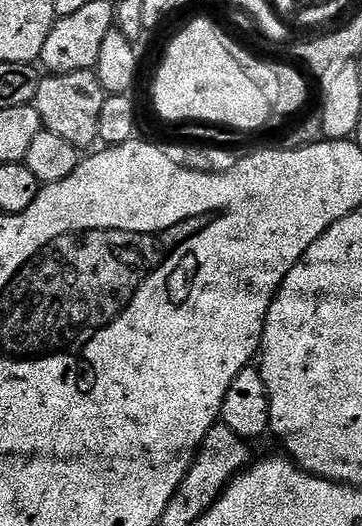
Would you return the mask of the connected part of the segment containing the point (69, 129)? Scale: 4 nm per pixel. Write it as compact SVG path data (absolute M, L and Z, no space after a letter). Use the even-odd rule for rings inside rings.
M82 70L79 73L44 77L37 88L33 104L41 116L44 130L53 132L53 136L59 136L61 140L67 140L76 150L87 152L92 149L91 145L100 141L98 125L101 123L104 99L99 77L92 71Z

